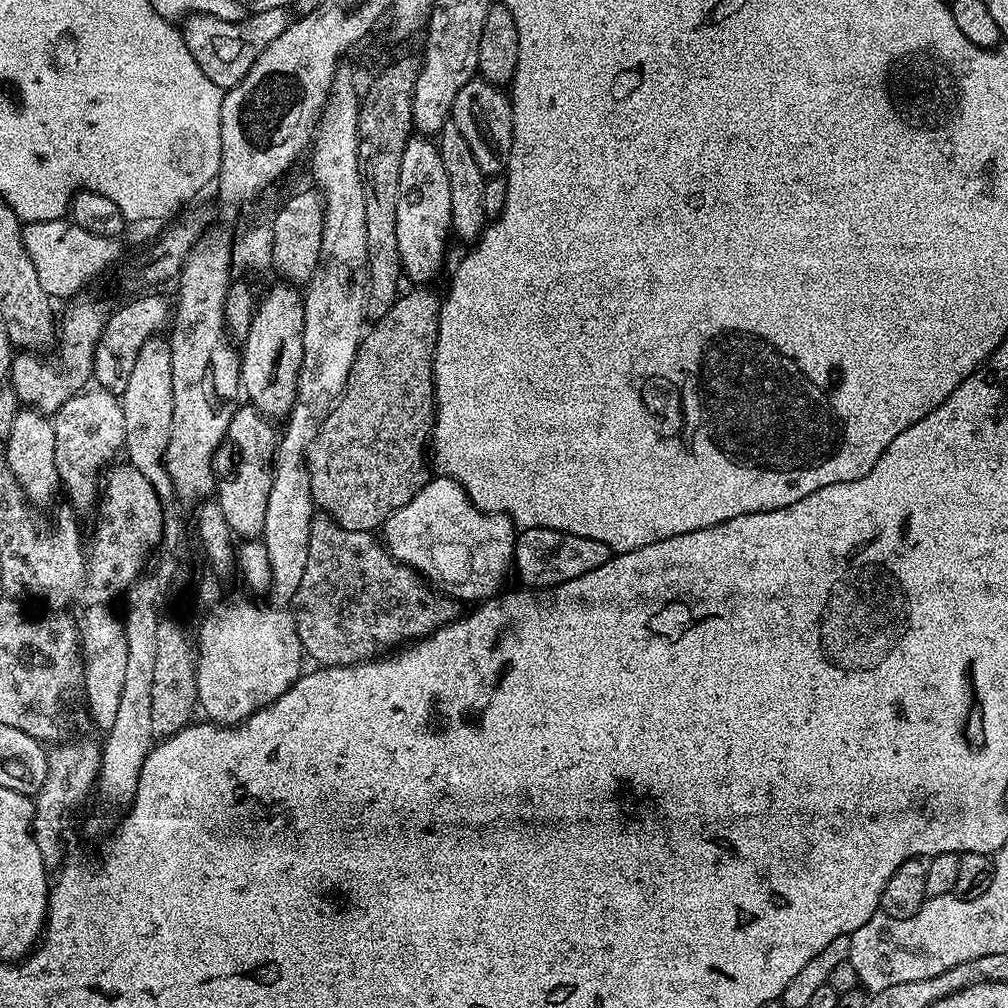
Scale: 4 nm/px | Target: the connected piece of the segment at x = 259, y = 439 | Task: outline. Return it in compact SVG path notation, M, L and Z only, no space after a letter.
M251 406L237 407L230 426L212 459L216 475L214 499L222 506L226 522L240 538L256 538L263 533L266 520L266 498L272 485L272 459L276 453L278 428L271 419Z

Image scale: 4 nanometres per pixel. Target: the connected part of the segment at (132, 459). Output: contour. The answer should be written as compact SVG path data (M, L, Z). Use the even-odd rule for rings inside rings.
M164 338L147 340L142 350L138 350L138 358L134 358L134 370L130 370L130 382L126 382L126 390L119 401L126 425L123 451L128 452L127 463L133 464L138 474L146 477L160 500L172 502L176 500L176 491L164 465L164 455L170 442L170 422L174 422L174 394L169 341L160 339Z

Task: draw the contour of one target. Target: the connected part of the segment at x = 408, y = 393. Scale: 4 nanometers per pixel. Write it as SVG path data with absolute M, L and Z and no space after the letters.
M412 286L409 289L409 292L401 291L397 295L396 301L390 306L390 310L383 312L377 319L380 321L373 328L371 325L365 331L360 347L356 349L354 366L350 366L350 374L344 387L344 393L341 394L340 401L330 410L326 422L322 422L314 442L310 442L308 477L310 478L312 503L329 520L333 520L335 524L351 532L372 532L379 529L388 517L396 513L402 506L406 506L406 502L410 502L410 498L414 498L414 494L418 494L418 490L422 490L430 479L430 464L426 459L426 449L430 444L432 425L436 422L436 391L432 381L432 356L436 353L436 334L438 332L441 297L435 296L430 290L431 287L428 286Z

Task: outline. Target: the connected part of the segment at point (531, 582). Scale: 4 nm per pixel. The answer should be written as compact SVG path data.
M525 528L516 537L512 562L523 587L549 588L570 582L570 578L582 578L582 574L590 574L590 570L598 570L598 566L611 560L613 555L611 548L602 542L594 542L594 538L582 538L578 534L549 528Z

